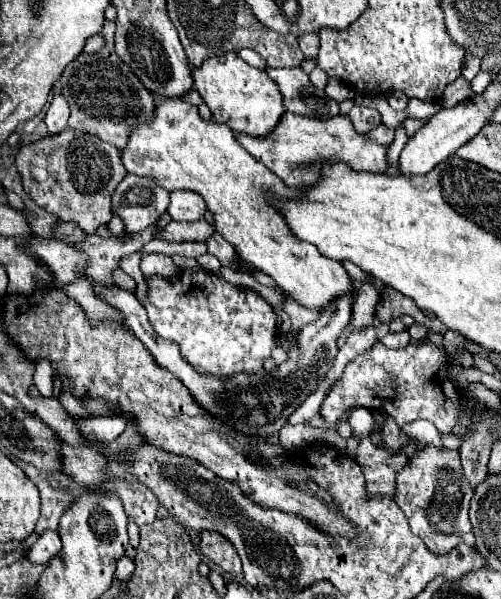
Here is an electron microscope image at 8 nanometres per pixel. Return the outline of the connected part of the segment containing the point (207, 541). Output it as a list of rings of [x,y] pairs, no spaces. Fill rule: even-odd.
[[[202,533],[198,543],[196,543],[196,547],[214,565],[222,567],[222,571],[232,573],[232,575],[240,575],[242,573],[240,557],[232,549],[230,541],[226,541],[224,537],[218,537],[218,533]]]

